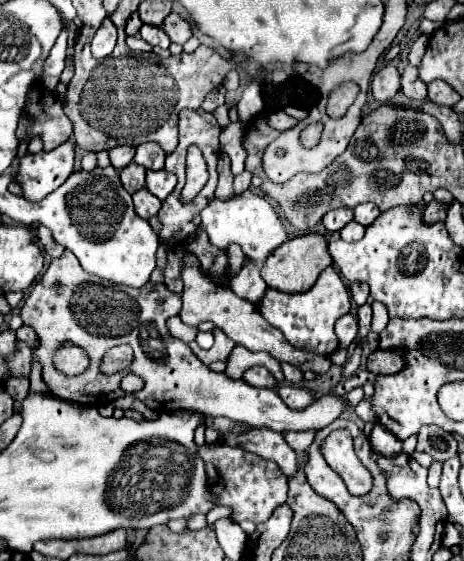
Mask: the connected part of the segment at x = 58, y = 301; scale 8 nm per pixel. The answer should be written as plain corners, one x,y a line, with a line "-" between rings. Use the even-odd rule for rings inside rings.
65,250
63,256
51,260
47,272
31,288
19,316
23,318
23,324
31,326
41,340
33,356
41,362
43,382
49,386
51,394
81,406
99,406
123,396
119,384
127,372
107,376
99,370
105,352
117,344
129,344
133,348
135,360
129,366
129,374
137,374
145,382
143,390
137,392
137,400
151,410
197,410
205,416
227,416
249,426
267,426
275,432
307,432
329,426
349,406
349,402
341,396
321,396
305,410
291,410
273,390
253,388
243,380
229,380
223,374
211,372
185,342
169,334
165,322
169,316
179,314
179,310
179,294
173,294
169,288
165,288
165,284
155,284
149,280
143,288
129,288
105,282
85,272
77,256
-
65,340
79,344
91,356
91,366
85,374
69,378
53,368
55,346

